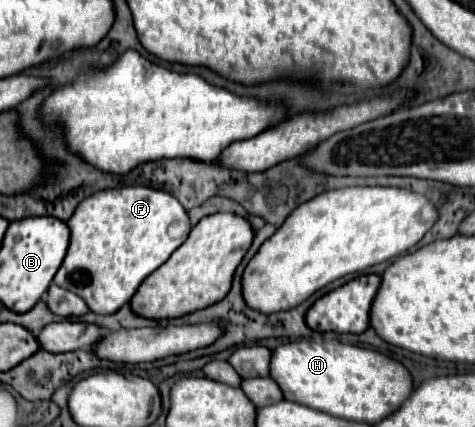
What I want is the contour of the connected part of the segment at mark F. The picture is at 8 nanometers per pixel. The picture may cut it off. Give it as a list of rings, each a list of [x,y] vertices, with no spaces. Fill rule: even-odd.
[[[122,186],[100,190],[84,198],[66,224],[70,228],[70,246],[54,282],[82,296],[88,308],[96,314],[114,314],[124,304],[128,304],[144,278],[160,268],[170,258],[170,254],[184,244],[192,230],[188,212],[170,192],[152,190],[148,186]]]

